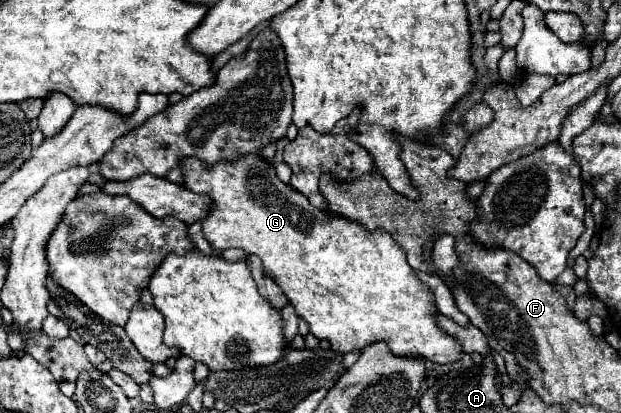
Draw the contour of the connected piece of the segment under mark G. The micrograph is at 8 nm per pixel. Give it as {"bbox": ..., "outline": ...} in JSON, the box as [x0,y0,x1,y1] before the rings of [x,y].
{"bbox":[181,155,461,365],"outline":[[[247,155],[237,163],[217,163],[211,169],[201,167],[197,159],[185,159],[181,169],[185,175],[185,187],[213,199],[211,211],[201,223],[205,239],[219,251],[239,247],[257,255],[263,261],[265,273],[279,283],[297,315],[309,323],[311,333],[317,339],[327,339],[333,351],[345,355],[383,341],[397,357],[419,357],[441,365],[461,359],[461,343],[445,333],[435,321],[439,309],[433,291],[409,267],[405,251],[401,251],[389,233],[367,231],[359,223],[343,217],[331,219],[329,213],[313,207],[305,195],[279,181],[275,171],[269,169],[259,155]]]}

